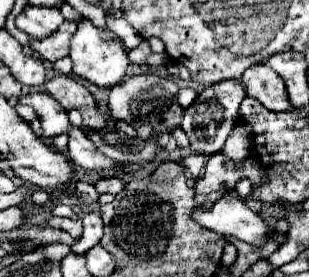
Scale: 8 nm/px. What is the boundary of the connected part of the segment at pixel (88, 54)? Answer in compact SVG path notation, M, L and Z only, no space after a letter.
M88 18L78 22L78 30L74 32L72 42L70 42L70 58L74 62L74 68L72 68L74 74L78 74L102 88L120 84L122 78L126 76L126 68L128 68L128 56L126 56L124 42L108 28L94 26Z

